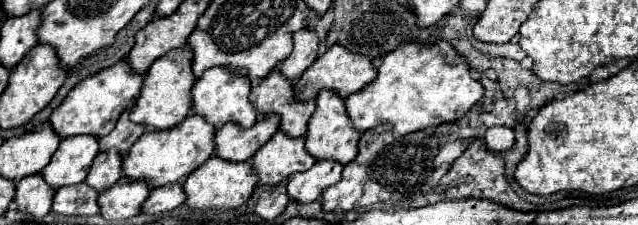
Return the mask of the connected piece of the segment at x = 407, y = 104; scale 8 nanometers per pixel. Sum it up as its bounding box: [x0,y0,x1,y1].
[345,40,485,136]

